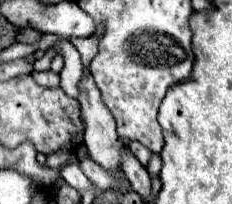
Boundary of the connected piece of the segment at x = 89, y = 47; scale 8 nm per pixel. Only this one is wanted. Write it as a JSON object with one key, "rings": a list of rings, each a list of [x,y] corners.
{"rings":[[[102,24],[95,36],[90,36],[90,38],[68,38],[68,40],[76,46],[76,50],[80,52],[80,56],[82,56],[82,64],[84,64],[84,66],[90,66],[92,58],[96,56],[96,48],[98,48],[98,43],[102,32],[104,32],[104,27],[105,24]]]}

